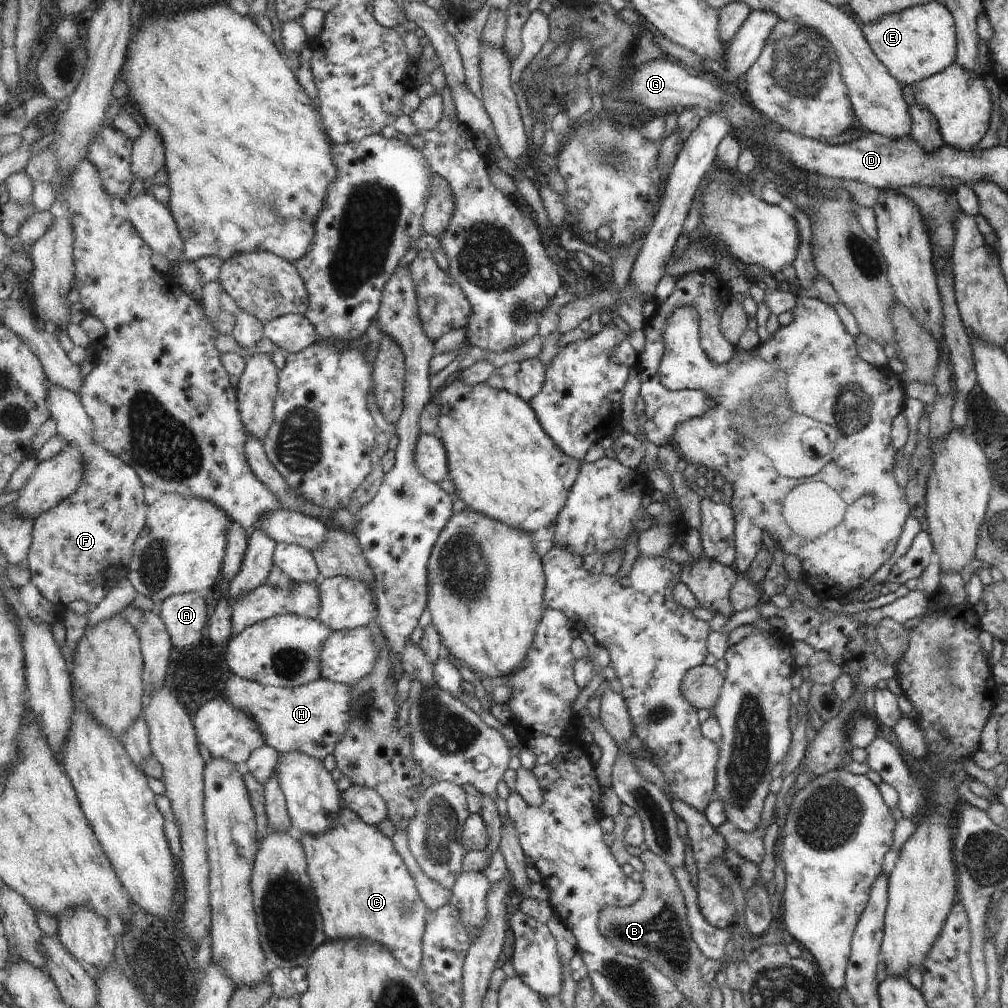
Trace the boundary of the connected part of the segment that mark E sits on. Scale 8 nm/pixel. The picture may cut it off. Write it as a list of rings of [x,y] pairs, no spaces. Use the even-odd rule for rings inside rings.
[[[937,1],[905,8],[897,14],[887,14],[881,16],[877,22],[859,24],[859,27],[877,60],[902,86],[915,84],[954,64],[954,20],[947,7]]]

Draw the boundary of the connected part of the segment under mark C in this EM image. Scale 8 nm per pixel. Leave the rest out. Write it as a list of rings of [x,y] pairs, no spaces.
[[[342,792],[342,814],[340,822],[322,836],[297,834],[308,858],[308,874],[312,878],[320,912],[324,919],[324,932],[329,941],[366,939],[381,944],[400,964],[417,975],[424,956],[424,937],[429,908],[419,896],[413,874],[395,850],[391,838],[375,825],[363,821],[345,802]]]

